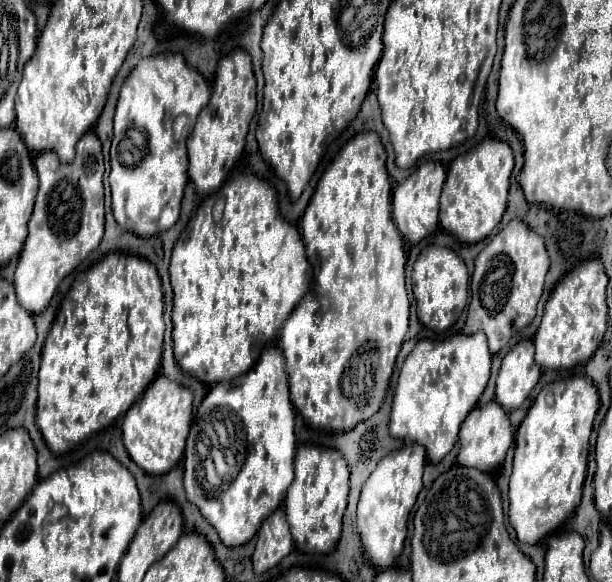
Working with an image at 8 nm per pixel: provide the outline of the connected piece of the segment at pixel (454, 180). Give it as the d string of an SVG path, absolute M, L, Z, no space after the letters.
M485 138L475 148L471 148L463 158L451 162L447 182L441 194L439 220L441 226L453 234L459 242L479 242L491 234L491 230L501 222L507 208L509 176L513 170L513 152L507 142L499 138Z

